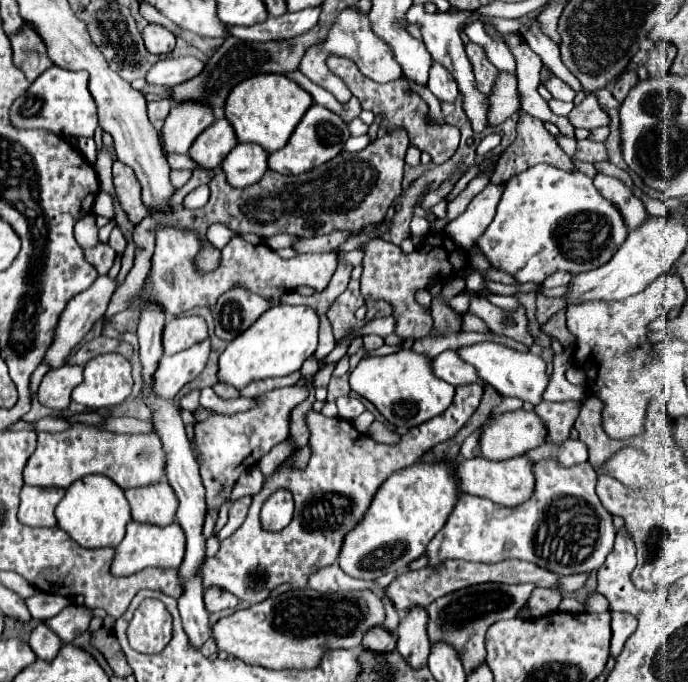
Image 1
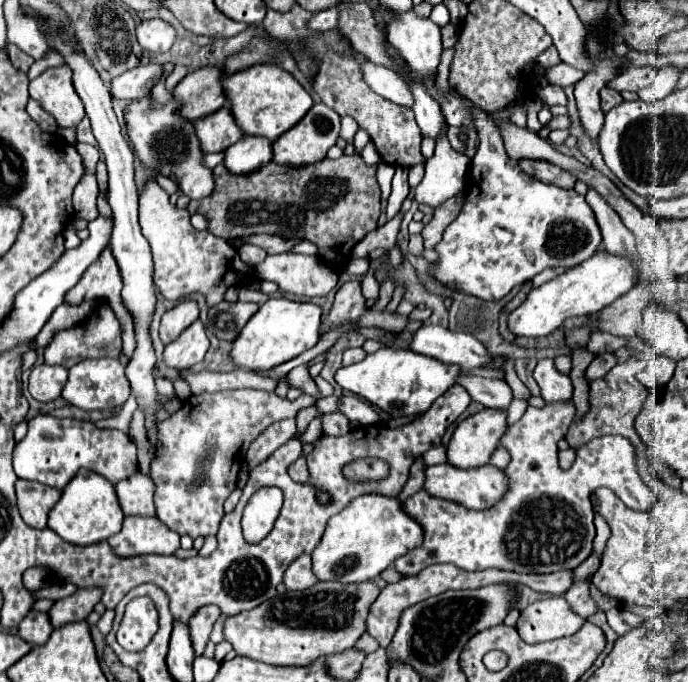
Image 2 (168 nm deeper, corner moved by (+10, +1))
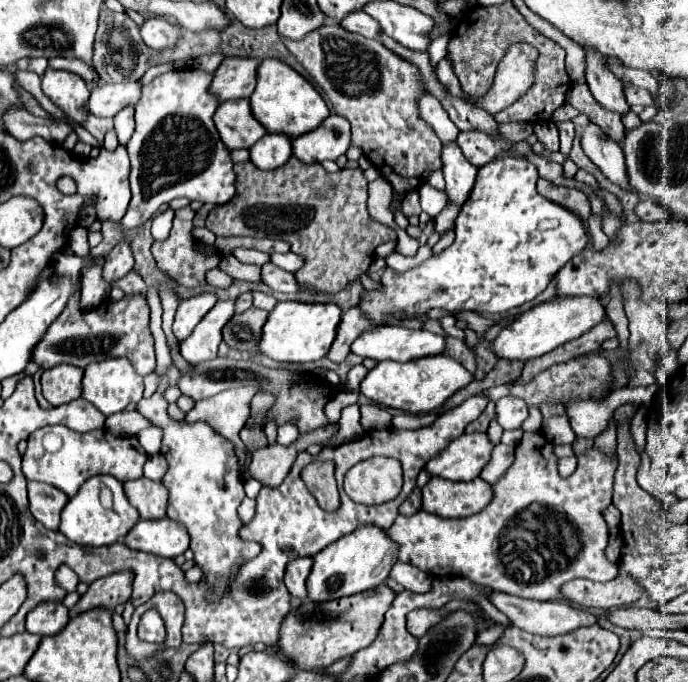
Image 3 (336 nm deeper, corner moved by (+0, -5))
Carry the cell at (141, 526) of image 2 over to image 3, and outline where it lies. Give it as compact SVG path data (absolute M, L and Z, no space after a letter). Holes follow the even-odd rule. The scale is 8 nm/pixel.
M169 518L139 520L125 536L125 546L163 558L175 558L189 548L187 530Z

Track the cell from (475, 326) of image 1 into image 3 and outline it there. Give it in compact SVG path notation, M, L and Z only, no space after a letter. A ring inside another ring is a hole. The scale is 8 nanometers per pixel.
M538 407L529 408L529 417L523 422L522 429L526 431L540 431L542 428L543 416Z

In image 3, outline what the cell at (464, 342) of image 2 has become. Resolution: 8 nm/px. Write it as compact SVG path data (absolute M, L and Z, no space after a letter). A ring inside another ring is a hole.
M381 326L375 332L365 332L351 344L351 352L363 358L409 362L425 356L447 352L445 336L427 330L409 330L401 326Z

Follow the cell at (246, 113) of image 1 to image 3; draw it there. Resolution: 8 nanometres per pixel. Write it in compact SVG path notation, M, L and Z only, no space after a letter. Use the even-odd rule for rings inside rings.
M263 60L259 64L257 86L249 102L255 120L259 120L267 132L285 134L289 138L297 138L315 130L321 124L321 120L329 116L329 108L321 94L301 74L297 74L281 60Z

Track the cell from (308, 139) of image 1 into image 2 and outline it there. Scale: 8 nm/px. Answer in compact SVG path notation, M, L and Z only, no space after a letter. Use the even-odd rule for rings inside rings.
M315 104L301 122L297 122L291 130L287 130L285 134L281 134L275 142L273 142L273 160L277 164L285 164L285 166L305 166L305 164L313 164L325 158L327 150L335 144L335 140L339 138L339 128L341 128L341 118L335 110L331 110L325 104Z

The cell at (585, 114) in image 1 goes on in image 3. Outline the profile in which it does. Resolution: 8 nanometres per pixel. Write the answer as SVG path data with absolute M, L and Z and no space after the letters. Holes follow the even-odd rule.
M539 122L535 124L535 134L539 136L539 140L545 144L545 148L549 152L557 152L559 150L559 130L553 122Z

